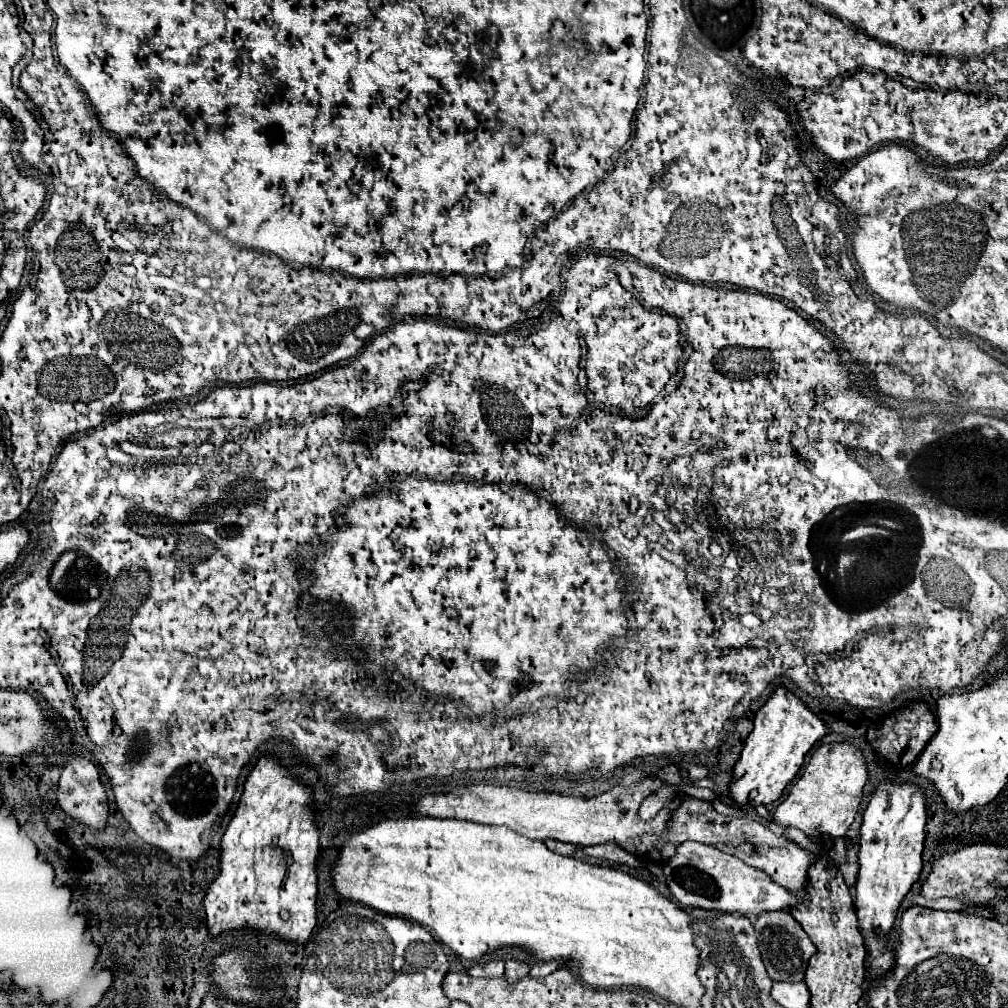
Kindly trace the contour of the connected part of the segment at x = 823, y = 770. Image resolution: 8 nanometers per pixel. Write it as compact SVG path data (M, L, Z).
M827 743L821 745L809 759L807 767L803 769L801 779L797 779L787 795L787 799L777 807L777 811L773 813L773 821L779 823L781 827L797 827L801 829L811 841L819 841L821 833L829 835L831 839L843 837L849 829L849 825L853 823L861 797L863 797L863 785L867 783L867 759L863 755L863 751L851 743Z

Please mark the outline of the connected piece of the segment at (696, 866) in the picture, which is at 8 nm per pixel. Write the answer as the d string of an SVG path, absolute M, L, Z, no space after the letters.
M689 841L677 845L675 855L663 863L663 875L673 897L685 907L715 909L737 915L759 915L763 911L787 911L789 907L797 905L797 897L777 885L769 875L745 865L733 855L713 849L711 845Z

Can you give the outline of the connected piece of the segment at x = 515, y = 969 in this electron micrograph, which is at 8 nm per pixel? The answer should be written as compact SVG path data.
M507 957L507 959L505 959L505 977L507 977L511 983L519 981L521 977L525 977L525 975L529 973L529 969L531 969L531 965L529 965L527 961L517 961L517 959L513 959L513 957Z

